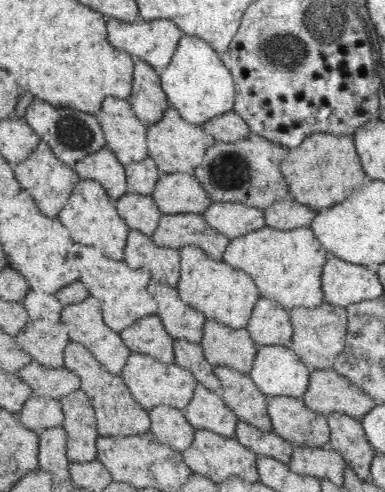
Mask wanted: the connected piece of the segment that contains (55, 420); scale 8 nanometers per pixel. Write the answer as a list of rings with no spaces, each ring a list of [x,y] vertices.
[[[36,394],[24,402],[17,416],[25,428],[38,435],[45,429],[61,427],[64,422],[64,411],[59,399],[45,398]]]

